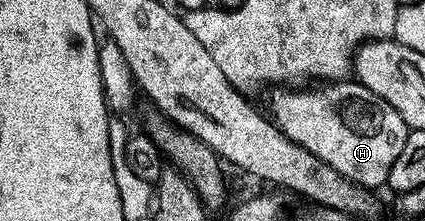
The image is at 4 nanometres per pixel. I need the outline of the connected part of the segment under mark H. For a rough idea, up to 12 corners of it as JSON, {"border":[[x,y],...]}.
{"border":[[355,79],[273,95],[277,128],[369,191],[408,125]]}

